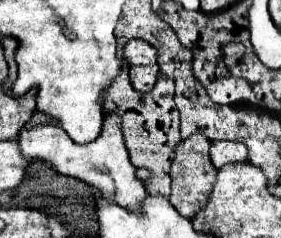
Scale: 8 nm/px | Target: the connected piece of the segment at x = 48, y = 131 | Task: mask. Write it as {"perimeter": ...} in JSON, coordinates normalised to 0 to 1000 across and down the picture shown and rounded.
{"perimeter":[[[367,471],[367,546],[359,546],[352,580],[302,613],[267,605],[217,529],[189,529],[189,521],[75,546],[68,613],[75,613],[75,639],[89,664],[167,672],[210,731],[260,739],[274,756],[310,765],[317,782],[352,790],[381,840],[416,849],[416,866],[431,866],[445,882],[502,891],[502,840],[523,832],[523,790],[488,748],[480,706],[466,697],[466,681],[452,664],[438,563],[431,563],[431,496],[416,496],[416,479]]]}

